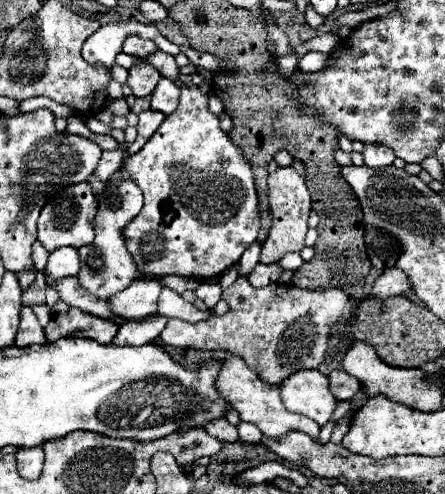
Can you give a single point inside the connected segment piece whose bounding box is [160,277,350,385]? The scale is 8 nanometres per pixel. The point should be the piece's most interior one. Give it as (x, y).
(277, 330)

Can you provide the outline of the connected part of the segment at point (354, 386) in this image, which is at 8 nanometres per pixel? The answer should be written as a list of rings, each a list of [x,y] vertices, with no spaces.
[[[334,371],[329,375],[329,380],[332,383],[330,389],[339,401],[353,398],[361,388],[359,380],[344,371]]]

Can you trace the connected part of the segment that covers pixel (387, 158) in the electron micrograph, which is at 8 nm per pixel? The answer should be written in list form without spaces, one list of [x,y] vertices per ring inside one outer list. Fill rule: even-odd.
[[[364,145],[364,161],[366,167],[386,167],[392,165],[396,155],[392,149],[384,149],[384,145]]]

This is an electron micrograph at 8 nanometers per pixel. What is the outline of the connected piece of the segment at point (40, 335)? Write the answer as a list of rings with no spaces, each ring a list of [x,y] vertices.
[[[24,307],[20,317],[20,329],[16,335],[16,347],[30,347],[30,345],[46,345],[46,337],[32,309]]]

